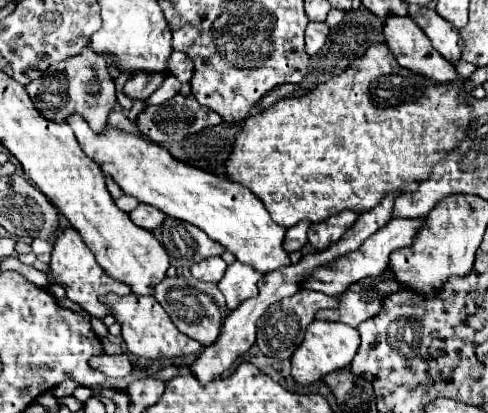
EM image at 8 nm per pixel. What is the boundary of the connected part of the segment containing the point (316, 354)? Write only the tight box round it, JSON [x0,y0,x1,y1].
[291,319,361,383]

